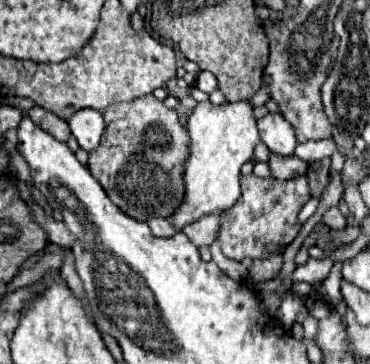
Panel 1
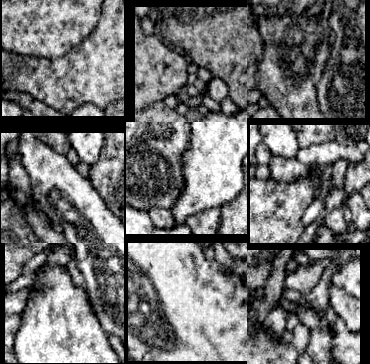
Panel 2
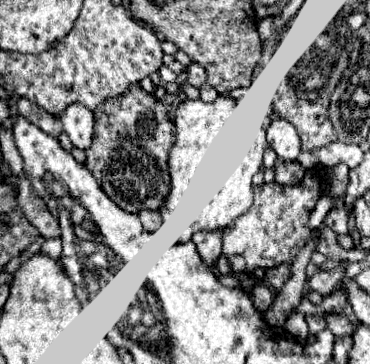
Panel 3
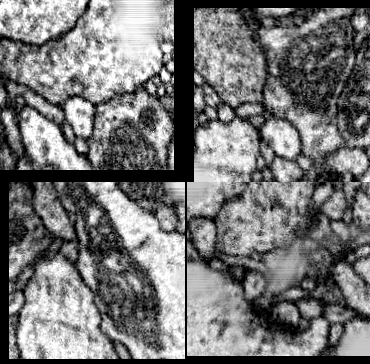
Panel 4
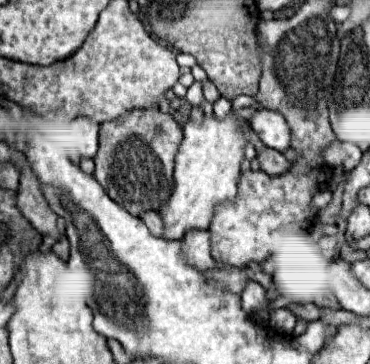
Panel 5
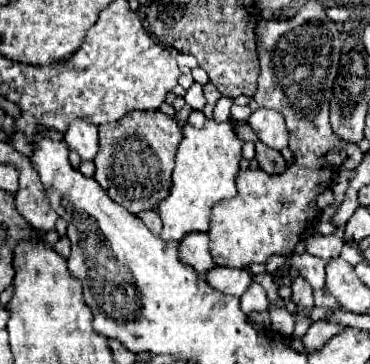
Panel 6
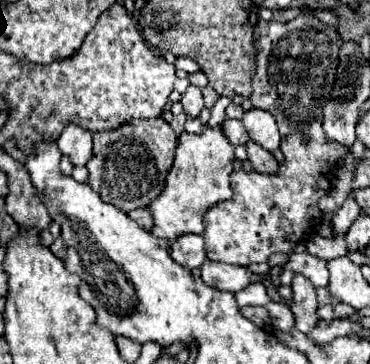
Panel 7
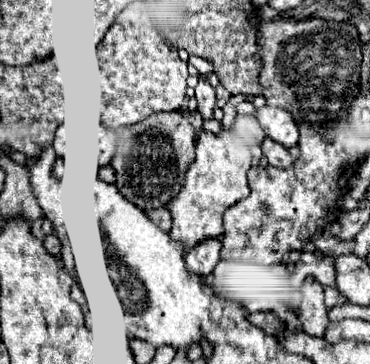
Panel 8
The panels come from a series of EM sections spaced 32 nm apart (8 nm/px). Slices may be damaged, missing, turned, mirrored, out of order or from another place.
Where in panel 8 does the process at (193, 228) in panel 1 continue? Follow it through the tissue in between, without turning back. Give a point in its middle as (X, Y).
(201, 261)

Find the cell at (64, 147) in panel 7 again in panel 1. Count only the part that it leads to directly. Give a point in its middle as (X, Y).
(88, 126)

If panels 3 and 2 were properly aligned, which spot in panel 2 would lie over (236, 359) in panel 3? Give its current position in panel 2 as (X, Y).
(230, 346)

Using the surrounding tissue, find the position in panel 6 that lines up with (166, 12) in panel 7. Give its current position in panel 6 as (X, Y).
(171, 8)

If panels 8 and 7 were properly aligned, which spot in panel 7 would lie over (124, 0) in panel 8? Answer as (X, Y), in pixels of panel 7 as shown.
(104, 3)

